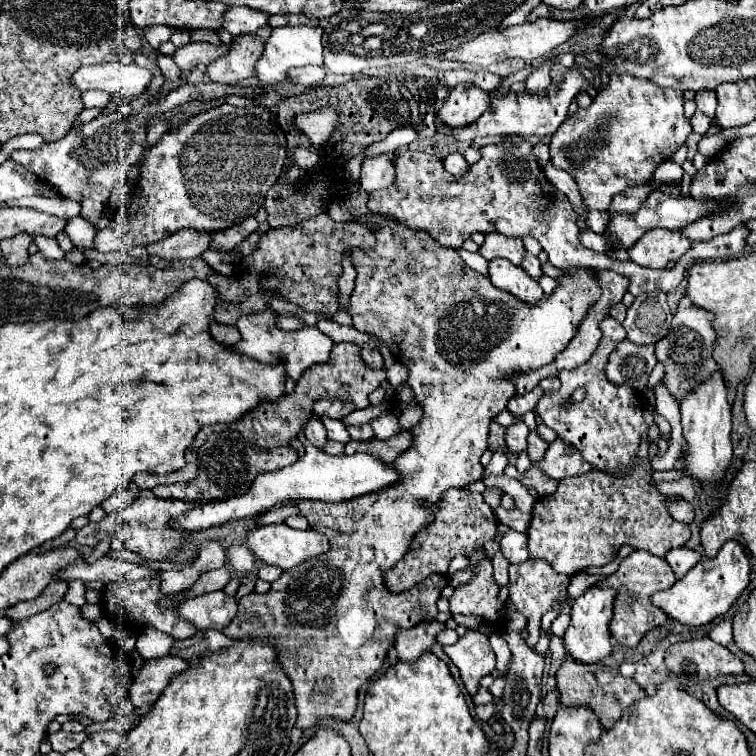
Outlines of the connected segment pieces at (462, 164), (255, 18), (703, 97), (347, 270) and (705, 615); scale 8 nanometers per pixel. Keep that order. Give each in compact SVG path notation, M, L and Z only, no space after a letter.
M450 153L446 159L444 159L444 167L446 167L446 171L448 173L452 173L452 175L464 175L468 169L470 169L470 165L466 163L466 159L460 155L460 153Z
M232 7L224 13L222 29L226 29L232 37L236 37L244 31L256 31L266 23L268 23L268 13L254 13L252 9Z
M698 91L694 101L696 101L698 109L700 109L702 113L706 113L710 119L715 116L718 101L716 101L716 93L714 93L714 91Z
M350 253L344 255L344 273L338 281L340 285L340 305L346 309L348 307L348 299L350 299L350 293L354 289L354 277L356 277L356 271L354 271L354 265L352 265L352 259L350 259Z
M728 541L718 555L708 561L700 561L686 577L676 581L670 589L658 591L652 597L652 605L660 607L668 617L682 625L700 627L712 623L716 617L722 617L744 593L744 589L750 583L750 565L748 565L748 553L736 545L736 541Z

